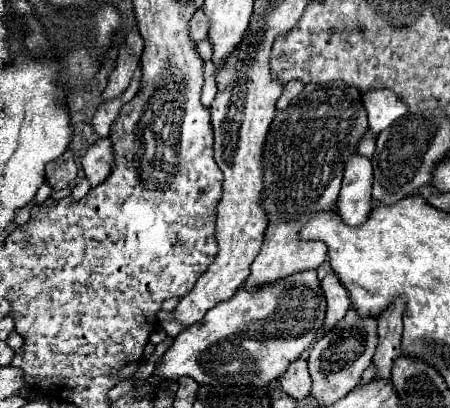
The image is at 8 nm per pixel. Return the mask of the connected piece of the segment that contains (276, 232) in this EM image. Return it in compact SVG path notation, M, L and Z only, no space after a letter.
M342 81L304 85L302 93L284 111L276 113L262 153L262 205L268 215L268 227L262 249L246 279L248 293L256 293L260 287L294 273L318 269L324 263L326 245L320 241L298 241L298 229L304 225L304 219L322 209L332 209L338 199L346 157L354 151L366 127L368 121L360 105L360 91Z

